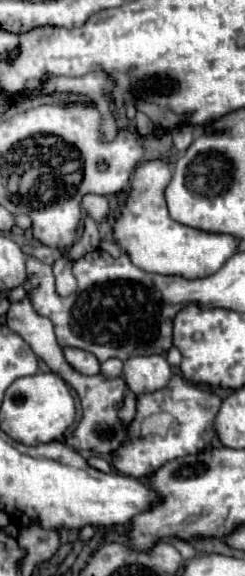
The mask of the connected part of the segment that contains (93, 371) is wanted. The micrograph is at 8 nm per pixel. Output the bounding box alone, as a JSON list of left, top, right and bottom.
[63,347,99,375]

